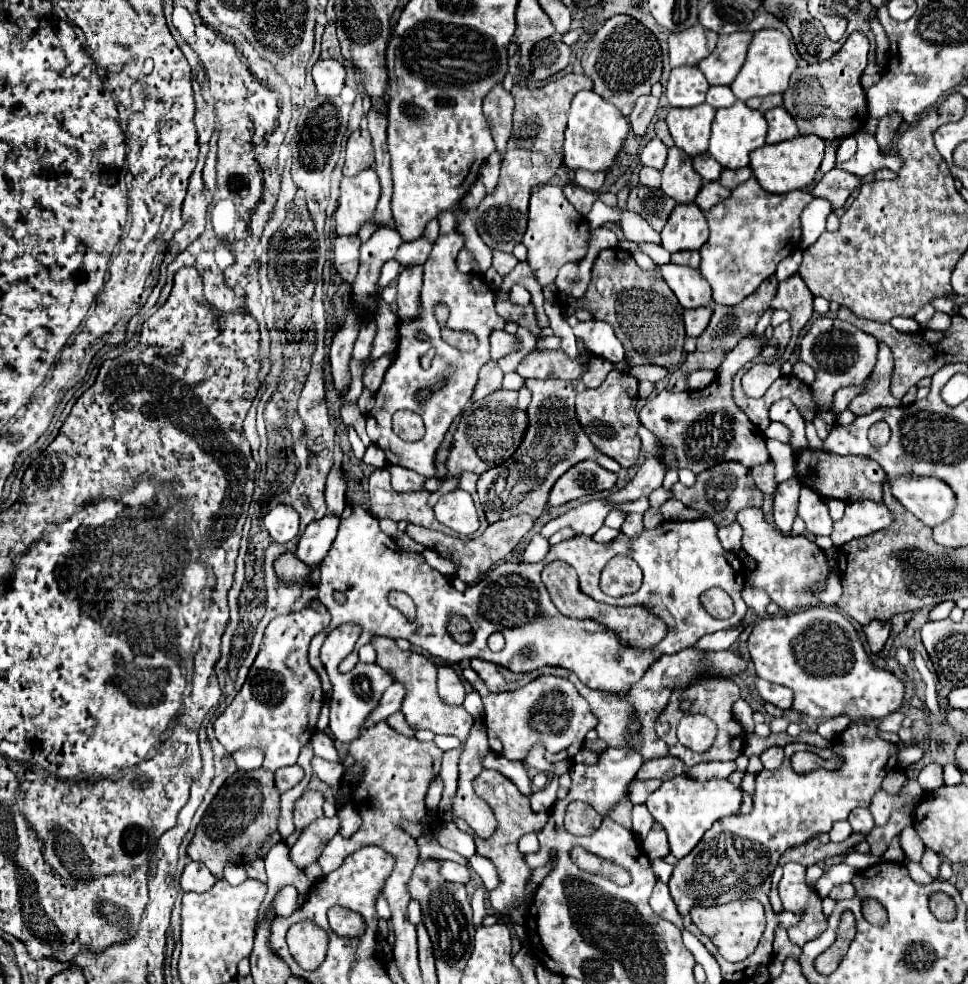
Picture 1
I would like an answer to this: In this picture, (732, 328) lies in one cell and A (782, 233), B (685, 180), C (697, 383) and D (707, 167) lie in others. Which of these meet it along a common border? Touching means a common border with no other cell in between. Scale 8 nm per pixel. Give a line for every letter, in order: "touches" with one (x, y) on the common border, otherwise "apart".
A: touches (745, 297)
B: apart
C: touches (696, 369)
D: apart

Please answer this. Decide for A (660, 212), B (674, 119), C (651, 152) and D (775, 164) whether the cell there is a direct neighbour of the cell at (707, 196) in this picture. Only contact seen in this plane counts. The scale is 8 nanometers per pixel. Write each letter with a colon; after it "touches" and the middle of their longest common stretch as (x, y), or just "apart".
A: apart
B: apart
C: apart
D: apart

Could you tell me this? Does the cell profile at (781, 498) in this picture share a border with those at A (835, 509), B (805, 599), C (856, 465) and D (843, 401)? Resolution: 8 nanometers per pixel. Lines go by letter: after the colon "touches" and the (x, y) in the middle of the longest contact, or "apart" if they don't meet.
A: apart
B: touches (781, 531)
C: touches (799, 481)
D: apart

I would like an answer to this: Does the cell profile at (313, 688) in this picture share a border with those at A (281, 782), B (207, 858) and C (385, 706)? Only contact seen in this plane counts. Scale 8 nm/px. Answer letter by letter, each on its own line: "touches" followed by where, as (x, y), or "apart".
A: touches (285, 766)
B: touches (267, 769)
C: apart

